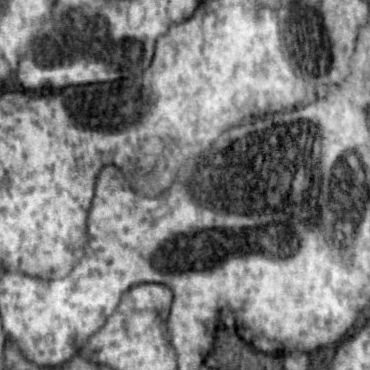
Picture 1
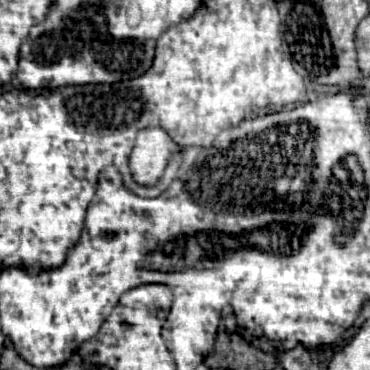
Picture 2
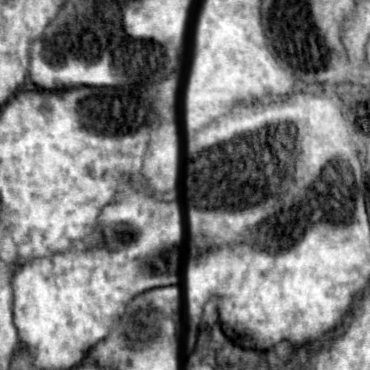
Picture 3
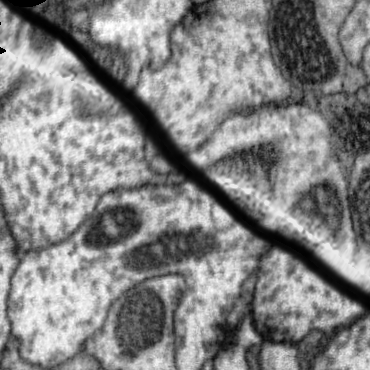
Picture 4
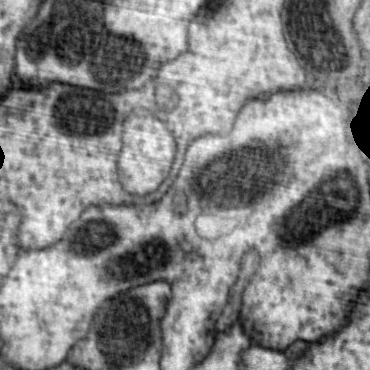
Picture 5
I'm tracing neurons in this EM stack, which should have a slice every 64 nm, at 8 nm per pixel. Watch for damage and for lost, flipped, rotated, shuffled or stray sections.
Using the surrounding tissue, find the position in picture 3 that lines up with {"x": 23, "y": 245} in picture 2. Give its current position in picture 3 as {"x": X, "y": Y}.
{"x": 36, "y": 246}

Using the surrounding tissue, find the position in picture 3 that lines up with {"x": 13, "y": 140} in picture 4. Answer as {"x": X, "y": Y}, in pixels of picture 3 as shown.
{"x": 13, "y": 147}

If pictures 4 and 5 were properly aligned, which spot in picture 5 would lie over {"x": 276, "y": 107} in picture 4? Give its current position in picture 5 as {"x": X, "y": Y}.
{"x": 293, "y": 96}

